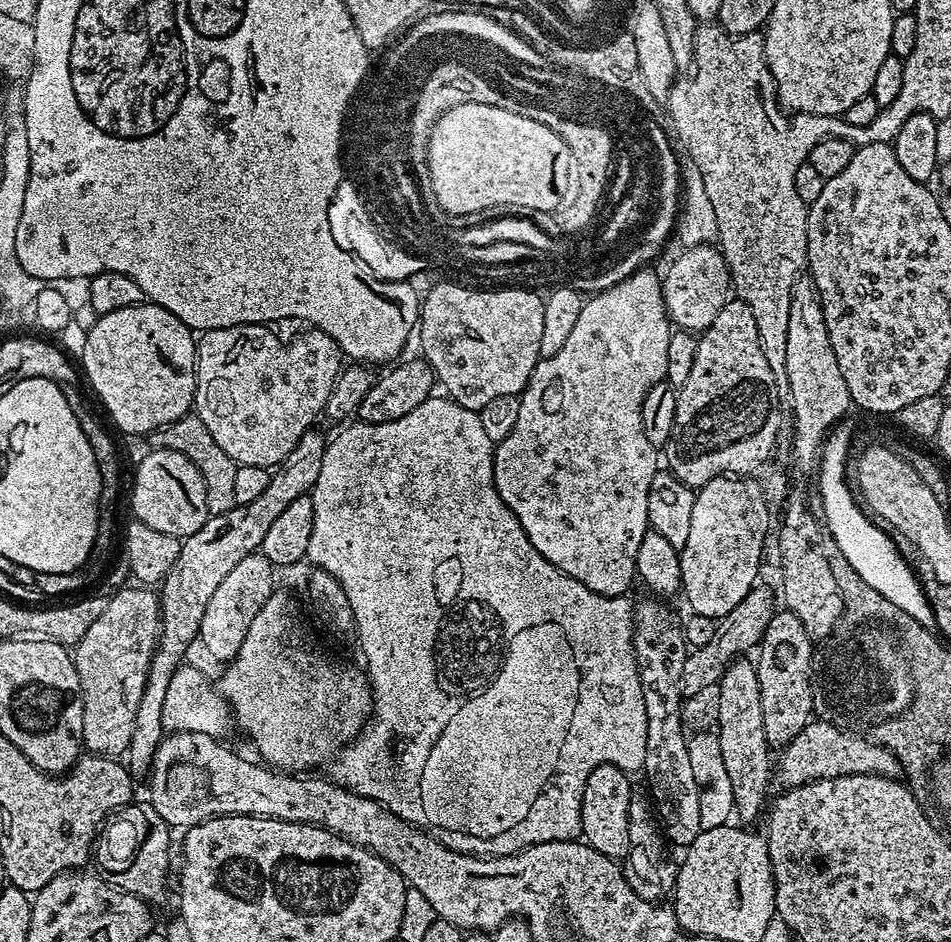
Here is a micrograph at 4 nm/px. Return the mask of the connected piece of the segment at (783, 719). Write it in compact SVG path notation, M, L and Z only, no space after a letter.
M777 610L774 618L770 618L770 626L766 626L766 634L760 640L758 645L758 653L760 657L755 657L756 673L758 674L758 682L760 683L760 693L762 694L762 714L764 715L764 725L766 726L766 742L769 746L785 746L788 745L802 729L808 725L814 716L814 697L811 692L810 677L808 677L808 659L814 653L814 641L812 637L806 634L806 626L802 626L802 622L798 620L796 615L787 610Z

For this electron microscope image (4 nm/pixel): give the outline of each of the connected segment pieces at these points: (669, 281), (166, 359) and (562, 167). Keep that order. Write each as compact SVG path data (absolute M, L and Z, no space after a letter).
M712 244L685 248L679 254L681 256L669 266L668 273L662 276L664 305L668 319L677 329L699 334L708 329L710 322L718 318L718 310L728 303L733 291L732 274L723 252Z
M145 302L138 306L126 306L126 310L114 310L114 314L96 316L93 319L92 329L88 332L88 337L84 340L84 372L88 375L88 384L96 391L98 399L104 403L104 408L108 411L108 416L124 432L129 432L132 436L144 436L166 427L170 422L178 418L189 415L196 399L196 340L194 339L193 329L190 329L181 322L170 310L162 306Z
M464 104L447 109L437 118L428 138L426 171L429 182L433 184L431 199L436 199L435 207L442 212L467 214L483 210L486 206L508 204L555 213L561 207L556 172L567 173L572 161L563 138L542 122L499 109L498 106Z

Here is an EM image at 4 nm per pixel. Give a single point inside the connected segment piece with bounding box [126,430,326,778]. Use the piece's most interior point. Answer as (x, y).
(205, 558)

